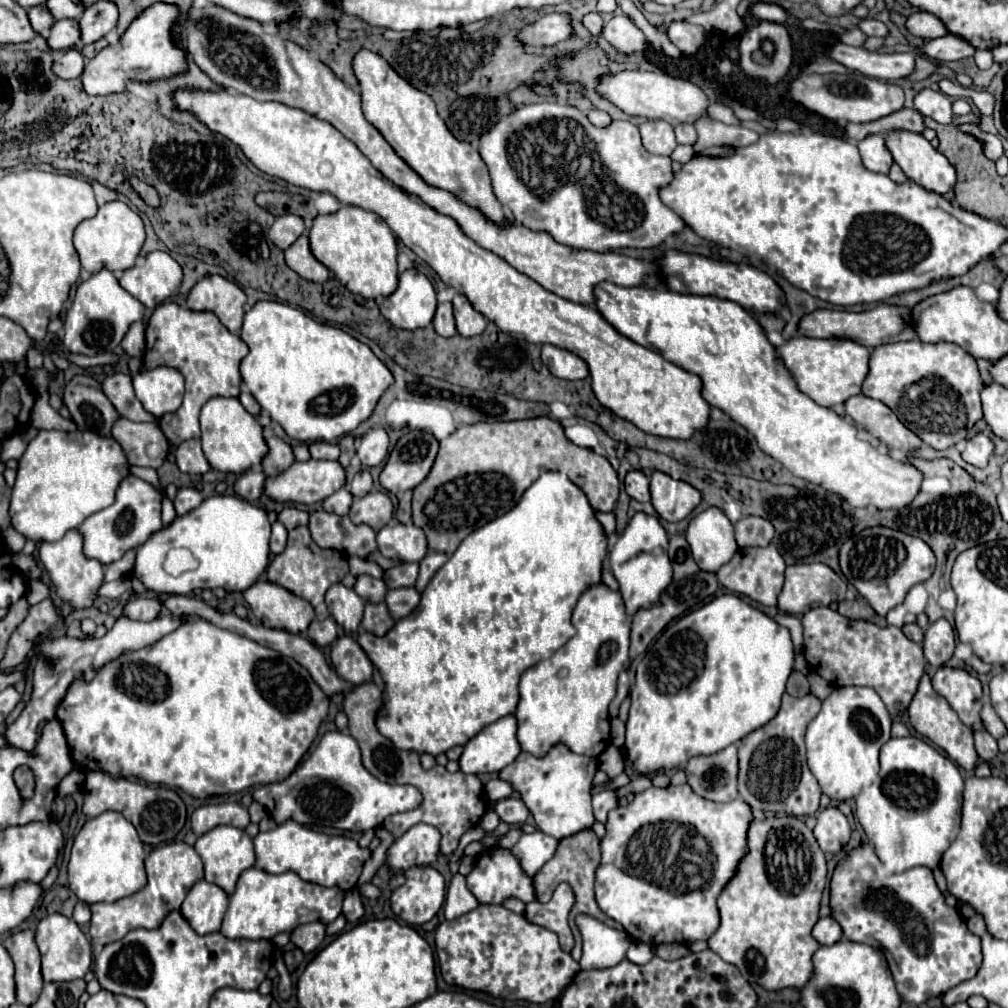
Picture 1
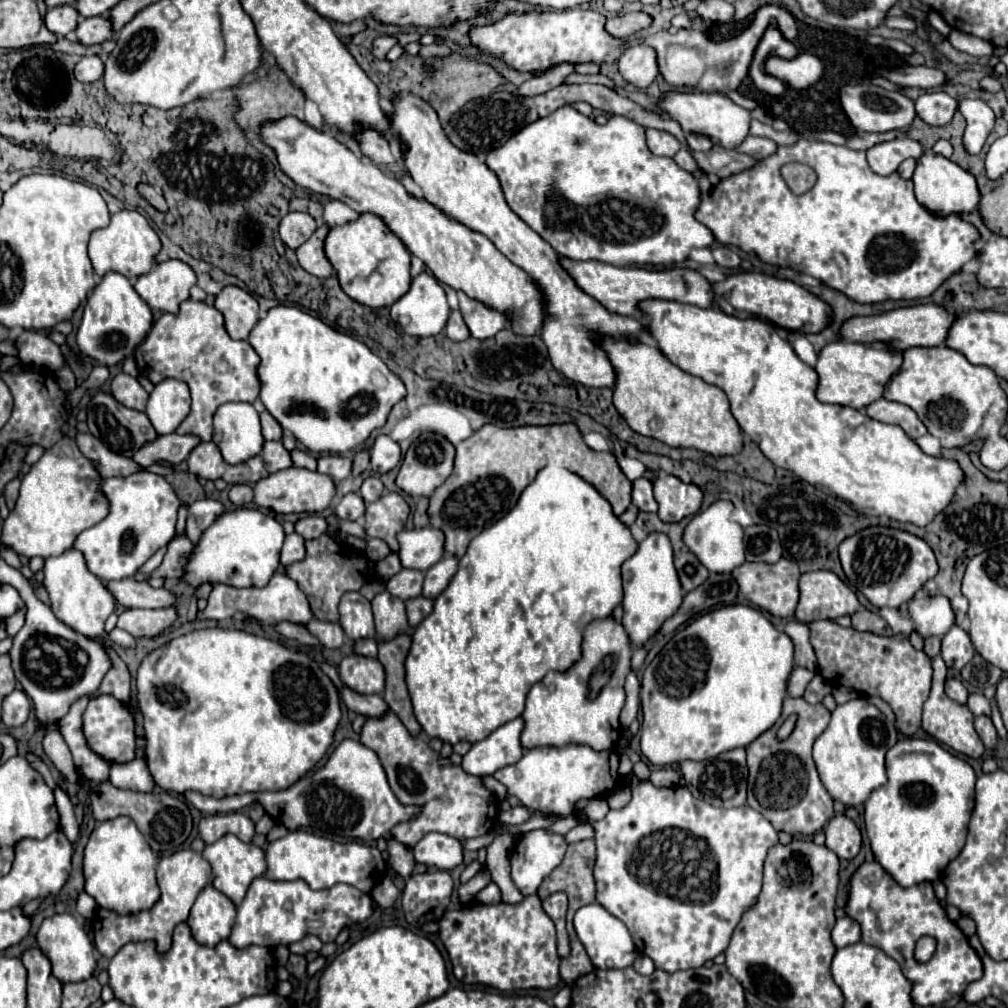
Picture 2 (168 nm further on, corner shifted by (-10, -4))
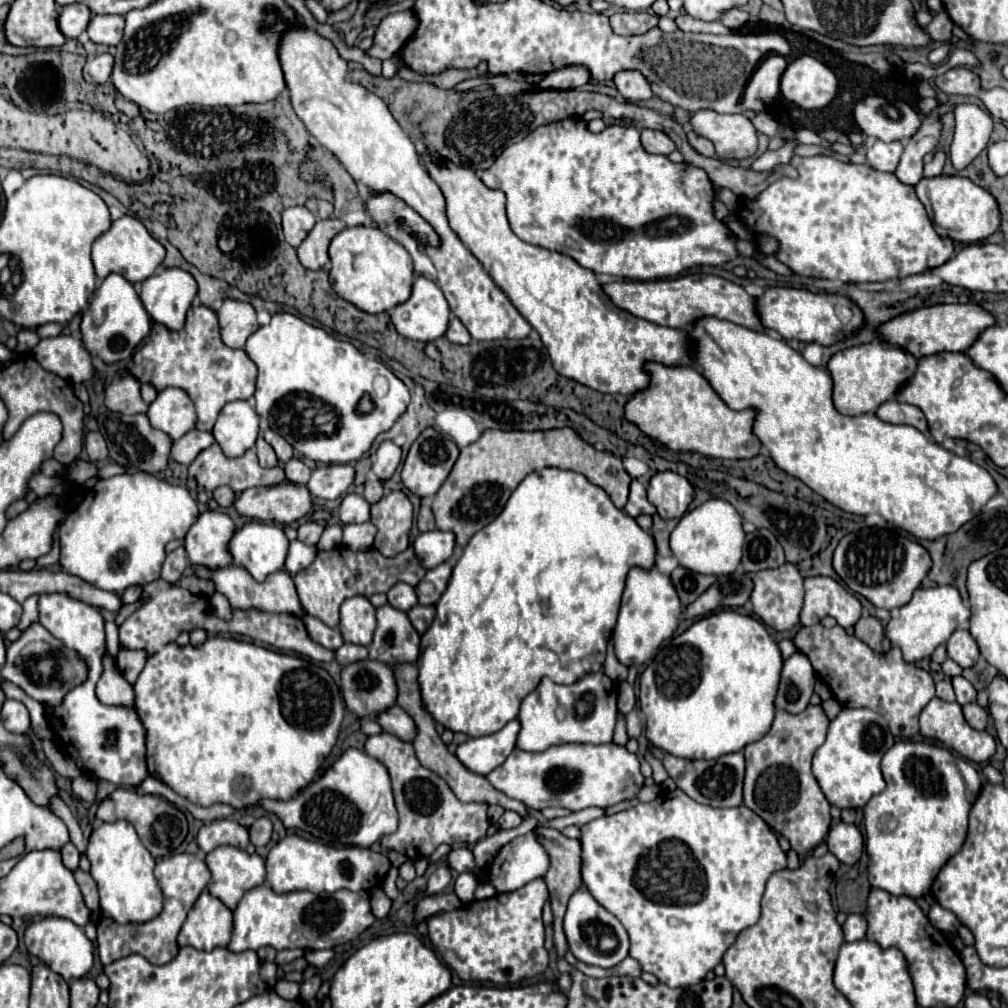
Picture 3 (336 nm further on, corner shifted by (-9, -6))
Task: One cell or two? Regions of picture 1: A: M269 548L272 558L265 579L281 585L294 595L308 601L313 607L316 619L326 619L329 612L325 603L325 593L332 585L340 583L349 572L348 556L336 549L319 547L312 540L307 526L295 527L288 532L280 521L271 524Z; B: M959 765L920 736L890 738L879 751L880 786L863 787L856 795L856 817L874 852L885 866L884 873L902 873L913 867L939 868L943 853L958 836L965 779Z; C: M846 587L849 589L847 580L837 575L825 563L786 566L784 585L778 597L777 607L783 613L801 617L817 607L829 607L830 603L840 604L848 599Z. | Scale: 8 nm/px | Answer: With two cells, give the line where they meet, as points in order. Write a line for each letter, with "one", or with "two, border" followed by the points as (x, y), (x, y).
A: two, border (288, 532), (285, 547), (281, 552), (272, 556)
B: one
C: one

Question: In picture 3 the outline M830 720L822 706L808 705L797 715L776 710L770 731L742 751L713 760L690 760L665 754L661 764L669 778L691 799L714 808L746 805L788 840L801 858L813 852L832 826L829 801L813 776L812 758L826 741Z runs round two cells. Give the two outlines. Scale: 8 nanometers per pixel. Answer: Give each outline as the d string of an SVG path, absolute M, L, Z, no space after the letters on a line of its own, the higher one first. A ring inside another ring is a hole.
M809 704L797 715L776 710L770 731L742 750L746 762L743 804L787 839L801 858L825 841L832 826L829 801L811 770L812 758L826 741L829 725L830 720L820 704Z
M742 751L728 753L713 760L690 760L665 754L661 764L669 778L677 783L691 799L714 808L737 808L743 804L743 781L745 778L745 758Z

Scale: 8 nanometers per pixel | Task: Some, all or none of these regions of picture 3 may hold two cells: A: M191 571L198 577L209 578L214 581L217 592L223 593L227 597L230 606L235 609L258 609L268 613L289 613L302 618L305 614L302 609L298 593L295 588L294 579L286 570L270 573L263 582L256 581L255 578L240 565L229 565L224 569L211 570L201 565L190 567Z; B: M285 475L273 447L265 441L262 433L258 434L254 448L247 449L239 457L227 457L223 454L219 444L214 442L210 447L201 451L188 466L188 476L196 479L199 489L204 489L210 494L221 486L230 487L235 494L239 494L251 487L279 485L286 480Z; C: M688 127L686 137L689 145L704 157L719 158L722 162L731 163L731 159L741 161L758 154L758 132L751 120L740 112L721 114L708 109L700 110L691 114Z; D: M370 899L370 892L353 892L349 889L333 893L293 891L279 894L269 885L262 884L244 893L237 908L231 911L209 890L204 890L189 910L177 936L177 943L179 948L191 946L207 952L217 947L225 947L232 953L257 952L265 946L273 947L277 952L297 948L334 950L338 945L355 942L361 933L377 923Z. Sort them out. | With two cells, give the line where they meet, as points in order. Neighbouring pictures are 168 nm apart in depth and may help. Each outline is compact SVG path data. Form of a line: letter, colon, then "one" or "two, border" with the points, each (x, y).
A: one
B: two, border (255, 447), (257, 460), (262, 466), (280, 465)
C: two, border (689, 129), (706, 137), (712, 143), (716, 157)
D: two, border (232, 911), (233, 928), (226, 948)

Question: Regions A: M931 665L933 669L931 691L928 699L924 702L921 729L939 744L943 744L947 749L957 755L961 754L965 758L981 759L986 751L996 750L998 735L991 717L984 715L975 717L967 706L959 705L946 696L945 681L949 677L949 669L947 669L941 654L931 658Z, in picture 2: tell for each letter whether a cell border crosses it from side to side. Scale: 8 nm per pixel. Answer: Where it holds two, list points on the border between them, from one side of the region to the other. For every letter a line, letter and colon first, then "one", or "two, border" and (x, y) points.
A: two, border (975, 717), (973, 720), (975, 732), (986, 750)

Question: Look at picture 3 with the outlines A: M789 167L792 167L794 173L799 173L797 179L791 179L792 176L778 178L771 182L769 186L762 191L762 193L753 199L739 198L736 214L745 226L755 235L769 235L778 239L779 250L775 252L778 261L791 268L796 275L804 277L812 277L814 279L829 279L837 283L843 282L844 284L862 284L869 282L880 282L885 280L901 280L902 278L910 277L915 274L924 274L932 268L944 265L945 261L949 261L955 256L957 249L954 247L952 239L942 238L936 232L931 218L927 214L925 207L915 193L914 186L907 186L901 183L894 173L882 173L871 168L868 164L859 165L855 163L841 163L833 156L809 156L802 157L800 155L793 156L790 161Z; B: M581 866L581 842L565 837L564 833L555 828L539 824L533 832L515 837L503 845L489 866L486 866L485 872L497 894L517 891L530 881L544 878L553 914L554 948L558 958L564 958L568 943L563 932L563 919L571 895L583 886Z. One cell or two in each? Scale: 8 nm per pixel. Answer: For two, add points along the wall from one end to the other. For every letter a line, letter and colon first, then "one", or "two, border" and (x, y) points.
A: one
B: two, border (534, 831), (536, 840), (542, 846), (549, 859), (549, 866), (544, 877)

